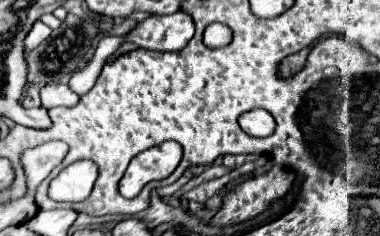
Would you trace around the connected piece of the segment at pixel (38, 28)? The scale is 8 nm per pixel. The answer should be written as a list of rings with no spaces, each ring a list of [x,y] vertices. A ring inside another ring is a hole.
[[[40,20],[32,26],[32,30],[30,30],[30,34],[26,36],[26,52],[30,52],[30,50],[34,50],[34,46],[38,46],[40,42],[44,42],[48,36],[50,36],[50,28],[46,26],[46,24],[42,24]]]

